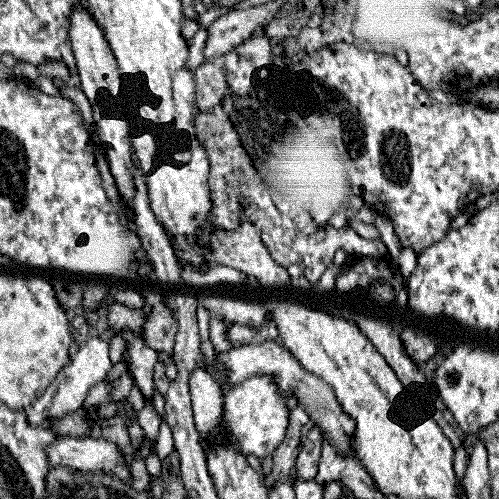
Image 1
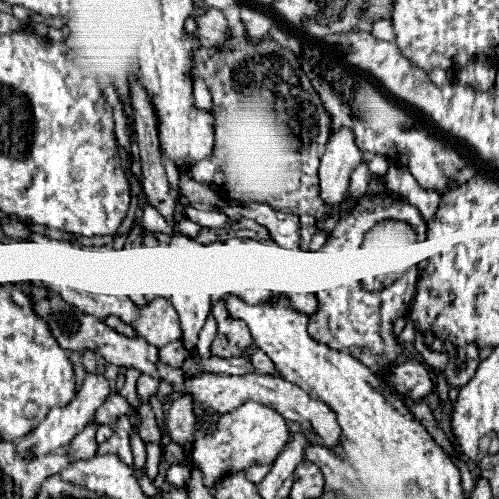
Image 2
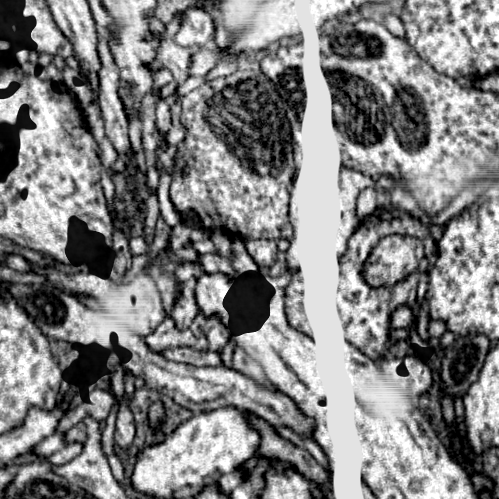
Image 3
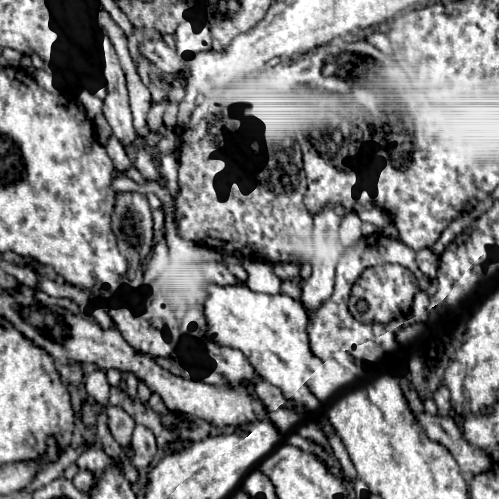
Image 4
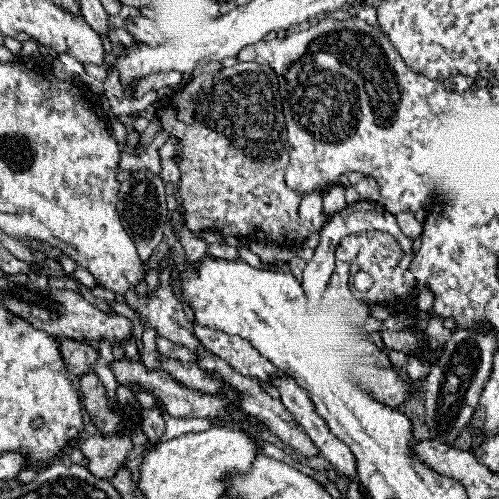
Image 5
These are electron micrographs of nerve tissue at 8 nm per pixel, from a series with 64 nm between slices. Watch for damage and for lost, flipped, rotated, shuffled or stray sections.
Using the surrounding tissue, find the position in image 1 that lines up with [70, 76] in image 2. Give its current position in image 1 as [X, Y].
[61, 122]

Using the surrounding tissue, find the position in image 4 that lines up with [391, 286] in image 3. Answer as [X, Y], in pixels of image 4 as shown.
[386, 319]

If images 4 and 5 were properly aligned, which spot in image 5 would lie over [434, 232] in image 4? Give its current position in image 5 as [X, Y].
[417, 199]

